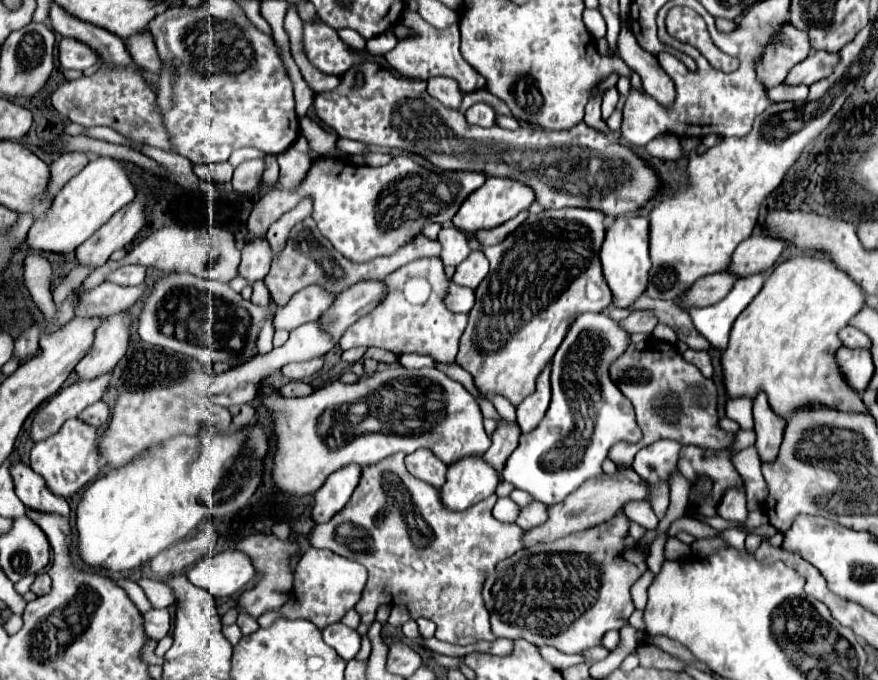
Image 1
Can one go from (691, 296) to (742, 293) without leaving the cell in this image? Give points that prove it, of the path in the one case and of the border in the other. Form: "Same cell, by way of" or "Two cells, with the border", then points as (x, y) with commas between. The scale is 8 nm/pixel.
Two cells, with the border (686, 309), (692, 306), (708, 306), (719, 302), (740, 281), (740, 277)

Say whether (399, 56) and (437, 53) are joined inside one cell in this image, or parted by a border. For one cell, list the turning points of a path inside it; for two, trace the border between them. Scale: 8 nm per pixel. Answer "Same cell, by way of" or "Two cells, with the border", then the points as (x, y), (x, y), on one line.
Same cell, by way of (425, 53)

